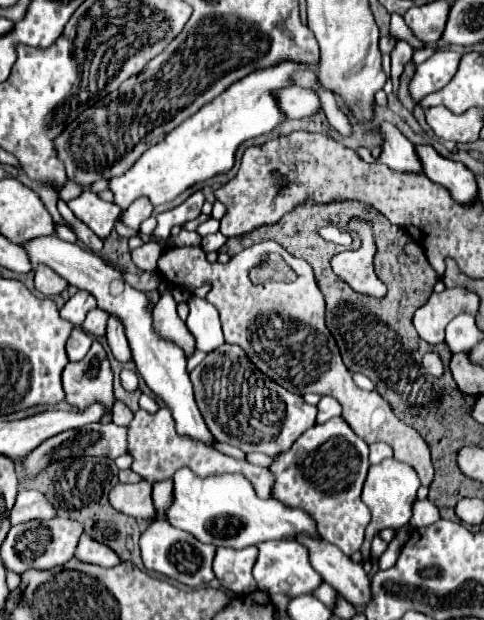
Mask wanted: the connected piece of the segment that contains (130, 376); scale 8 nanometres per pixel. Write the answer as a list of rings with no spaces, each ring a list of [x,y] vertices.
[[[130,369],[120,371],[120,381],[122,381],[122,387],[128,389],[128,391],[138,389],[138,375],[134,371],[130,371]]]

